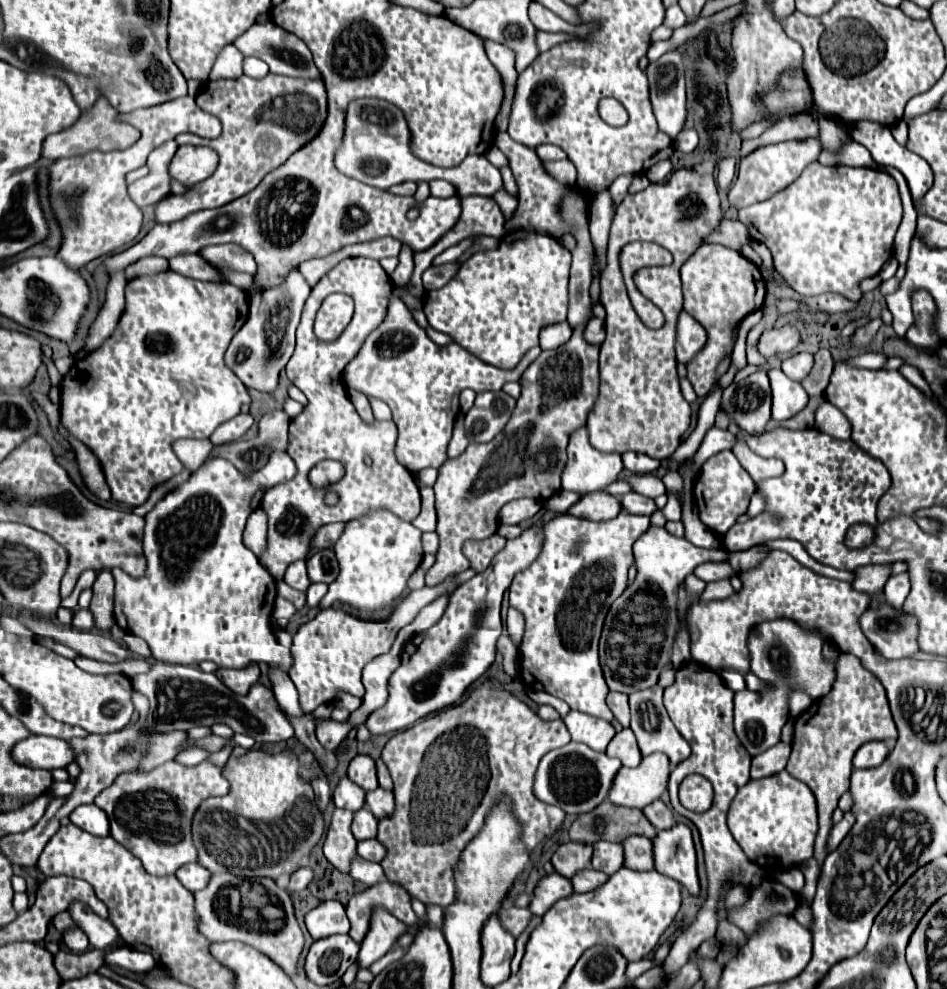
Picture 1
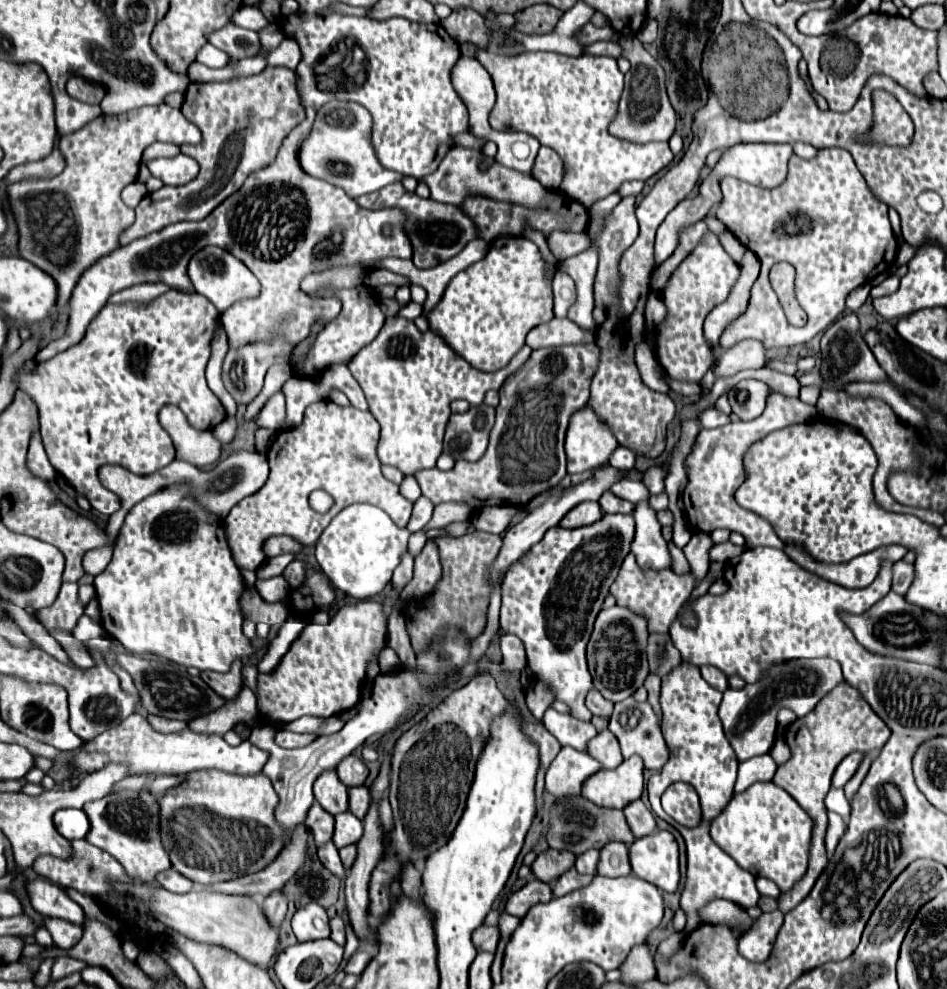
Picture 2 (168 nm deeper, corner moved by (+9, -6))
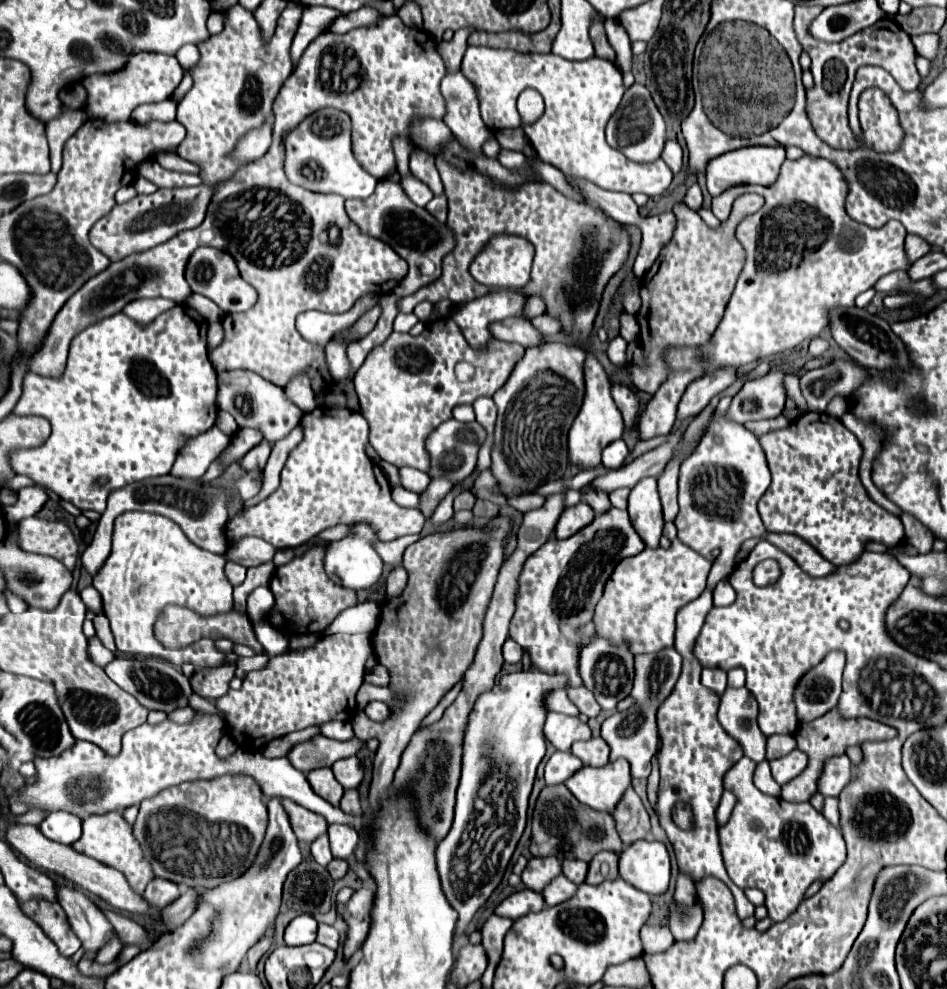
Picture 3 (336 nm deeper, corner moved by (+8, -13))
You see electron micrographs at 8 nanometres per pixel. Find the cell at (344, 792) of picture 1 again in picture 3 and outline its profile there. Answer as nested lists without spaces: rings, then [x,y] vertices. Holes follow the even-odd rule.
[[[320,768],[320,770],[312,770],[308,774],[308,782],[312,786],[312,790],[322,796],[326,802],[330,802],[332,806],[340,806],[340,798],[344,794],[344,788],[338,784],[338,780],[334,778],[330,768]]]

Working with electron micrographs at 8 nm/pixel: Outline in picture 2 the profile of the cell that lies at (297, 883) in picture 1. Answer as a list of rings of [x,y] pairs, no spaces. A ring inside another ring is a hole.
[[[281,891],[269,895],[263,903],[263,913],[267,913],[267,921],[271,921],[271,925],[275,925],[279,929],[281,921],[285,919],[285,913],[287,913],[287,899],[283,897]]]

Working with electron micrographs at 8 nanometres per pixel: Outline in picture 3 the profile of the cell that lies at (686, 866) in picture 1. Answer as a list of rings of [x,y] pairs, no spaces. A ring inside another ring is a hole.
[[[638,840],[620,854],[620,876],[634,888],[658,896],[670,884],[670,856],[662,842]]]

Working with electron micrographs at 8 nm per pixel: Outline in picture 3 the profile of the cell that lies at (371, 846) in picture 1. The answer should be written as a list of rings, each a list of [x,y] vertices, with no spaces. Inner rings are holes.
[[[336,858],[336,860],[328,866],[328,872],[330,872],[330,876],[332,876],[334,880],[338,880],[338,878],[344,878],[344,876],[346,876],[348,868],[350,868],[348,860],[338,860],[338,858]]]

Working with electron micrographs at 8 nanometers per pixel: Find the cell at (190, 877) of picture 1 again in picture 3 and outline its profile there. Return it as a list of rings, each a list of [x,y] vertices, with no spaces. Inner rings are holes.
[[[154,878],[148,884],[144,894],[148,894],[148,900],[152,900],[152,904],[160,904],[160,908],[166,908],[166,906],[170,906],[182,894],[182,890],[180,890],[180,886],[176,886],[170,880]]]

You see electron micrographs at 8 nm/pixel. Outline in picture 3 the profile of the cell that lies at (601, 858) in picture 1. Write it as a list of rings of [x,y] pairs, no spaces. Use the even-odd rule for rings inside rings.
[[[564,860],[562,862],[562,874],[572,878],[576,884],[582,884],[588,874],[588,862],[582,860]]]

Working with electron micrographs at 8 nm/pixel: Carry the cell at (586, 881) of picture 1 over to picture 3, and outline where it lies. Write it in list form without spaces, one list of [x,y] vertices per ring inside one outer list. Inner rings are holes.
[[[558,876],[556,880],[552,880],[548,884],[548,888],[544,888],[542,896],[548,906],[556,906],[556,904],[572,898],[576,894],[576,890],[578,890],[578,886],[572,880],[568,880],[566,876]]]

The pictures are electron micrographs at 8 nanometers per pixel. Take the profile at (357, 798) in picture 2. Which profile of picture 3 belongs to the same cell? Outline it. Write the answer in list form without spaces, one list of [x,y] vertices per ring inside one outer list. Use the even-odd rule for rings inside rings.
[[[346,790],[344,792],[344,798],[340,802],[340,808],[346,812],[346,814],[352,814],[352,816],[360,816],[362,814],[362,804],[360,804],[360,796],[358,796],[358,790]]]

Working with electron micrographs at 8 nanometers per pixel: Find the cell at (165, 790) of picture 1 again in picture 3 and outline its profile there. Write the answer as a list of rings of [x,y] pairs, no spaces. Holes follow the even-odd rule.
[[[106,812],[106,814],[90,814],[84,822],[82,822],[82,838],[78,842],[72,844],[76,848],[76,852],[82,852],[94,860],[100,860],[102,864],[120,870],[128,882],[132,884],[132,888],[136,888],[136,892],[144,892],[148,882],[154,878],[152,872],[152,864],[146,860],[140,842],[134,838],[132,834],[132,826],[124,820],[122,812]]]

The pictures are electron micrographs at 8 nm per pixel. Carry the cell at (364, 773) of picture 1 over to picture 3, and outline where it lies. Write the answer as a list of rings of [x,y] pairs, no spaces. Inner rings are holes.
[[[356,756],[352,758],[342,758],[336,764],[332,764],[332,772],[336,776],[336,780],[342,784],[342,788],[358,788],[362,778],[364,778],[364,770],[360,768],[360,762]]]

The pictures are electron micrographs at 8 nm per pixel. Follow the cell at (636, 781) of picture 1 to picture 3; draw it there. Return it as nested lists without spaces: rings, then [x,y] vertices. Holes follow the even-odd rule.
[[[620,758],[604,768],[584,766],[572,780],[566,780],[566,788],[586,806],[612,814],[624,792],[630,788],[630,764]]]

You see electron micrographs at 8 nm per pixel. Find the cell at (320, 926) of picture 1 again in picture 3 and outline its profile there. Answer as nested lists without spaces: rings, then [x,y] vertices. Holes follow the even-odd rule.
[[[300,914],[288,924],[288,928],[284,932],[284,942],[288,946],[312,944],[312,942],[316,942],[316,930],[318,930],[318,922],[308,914]]]

